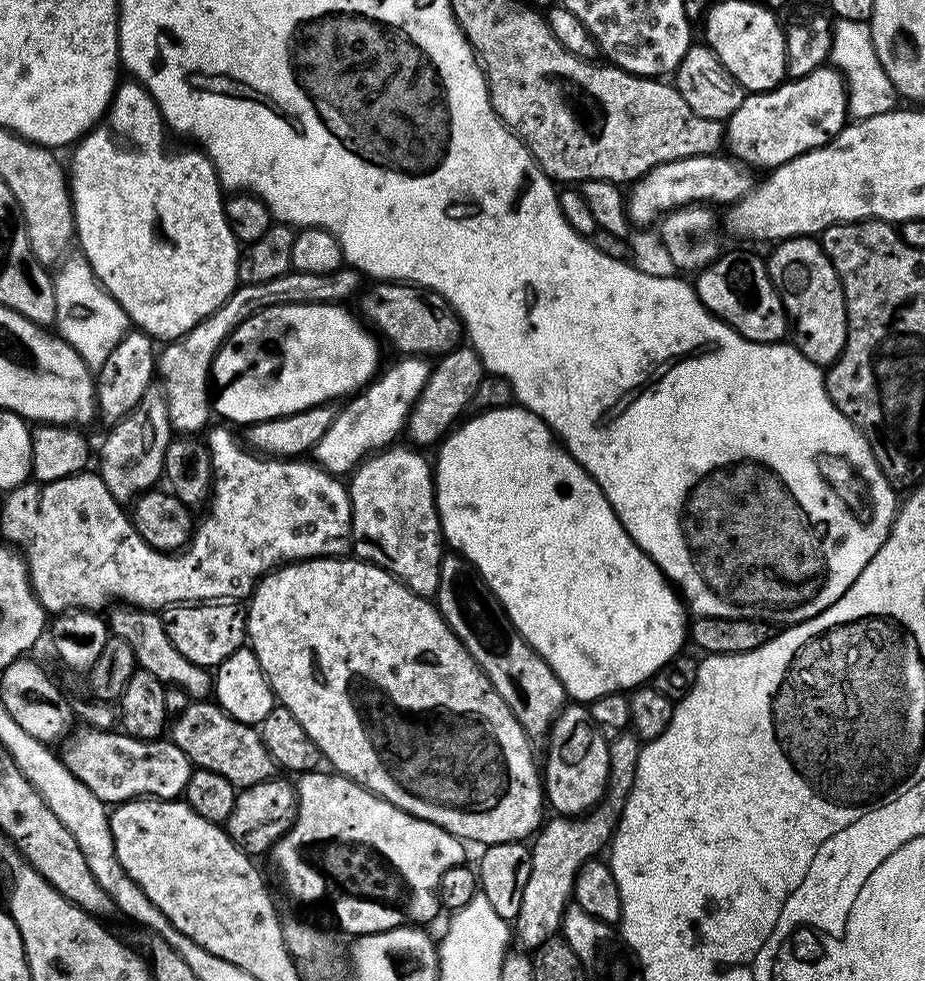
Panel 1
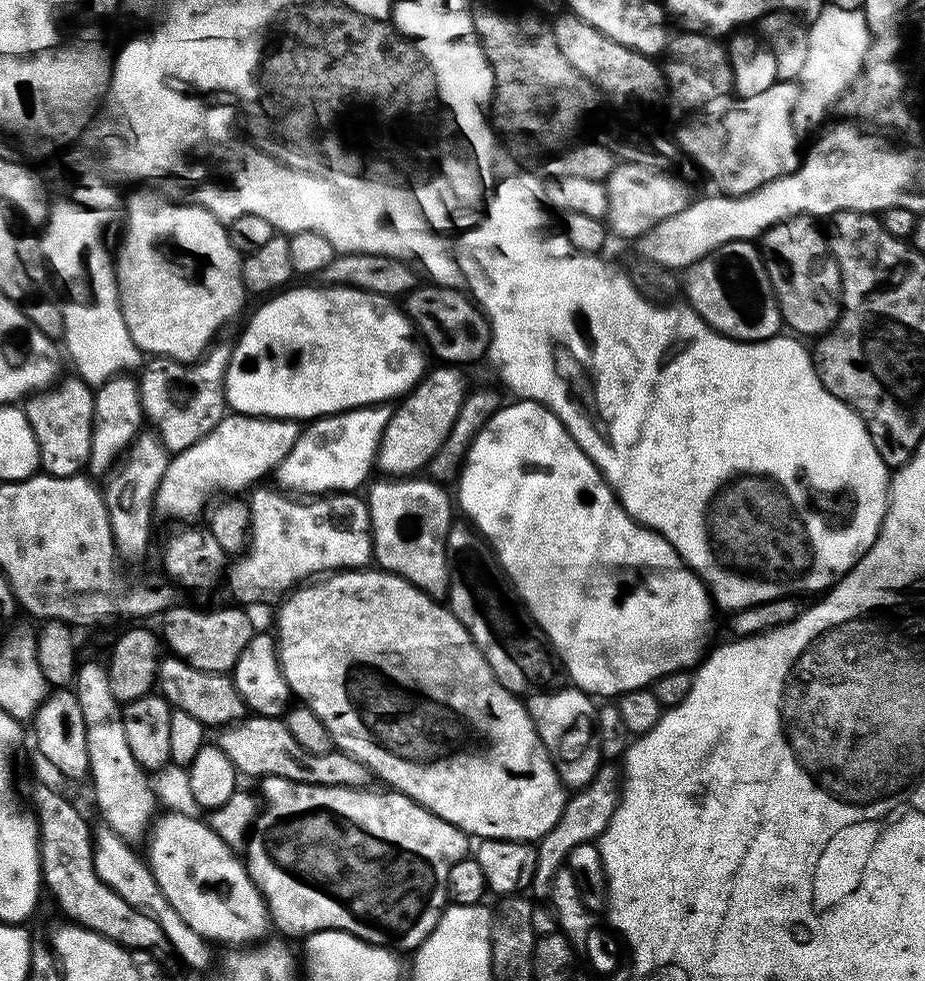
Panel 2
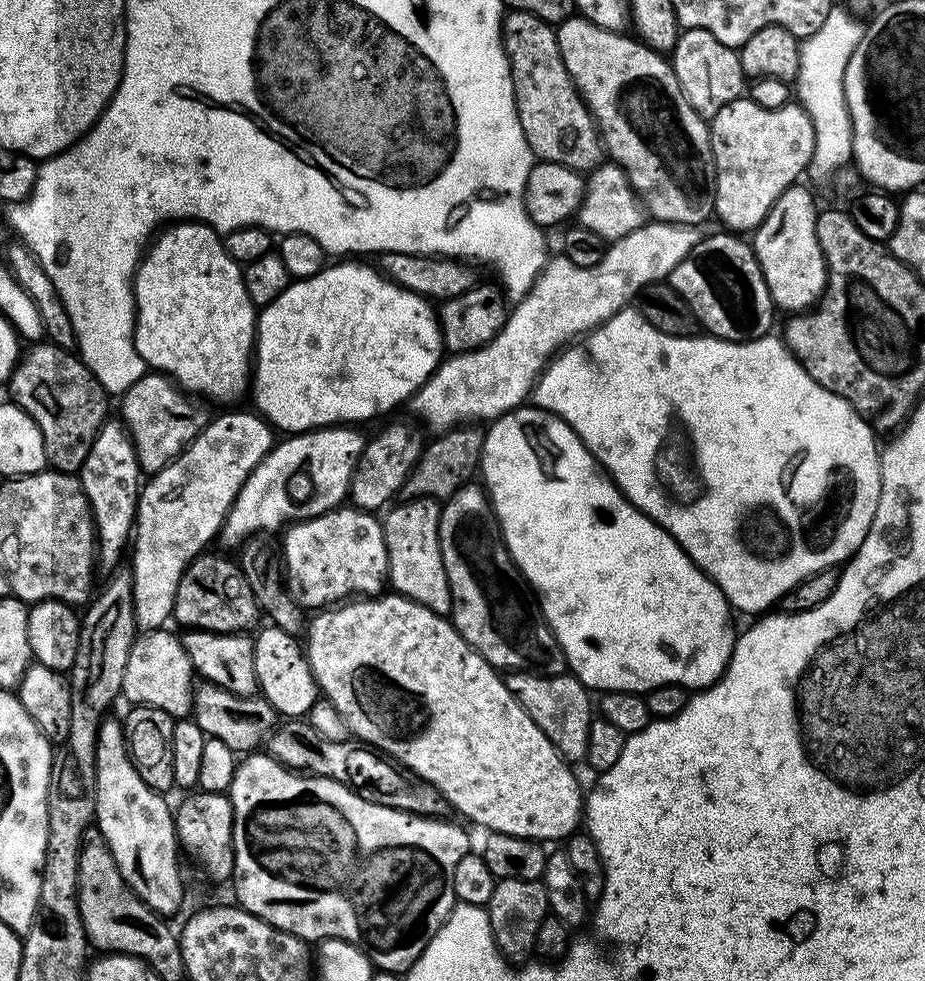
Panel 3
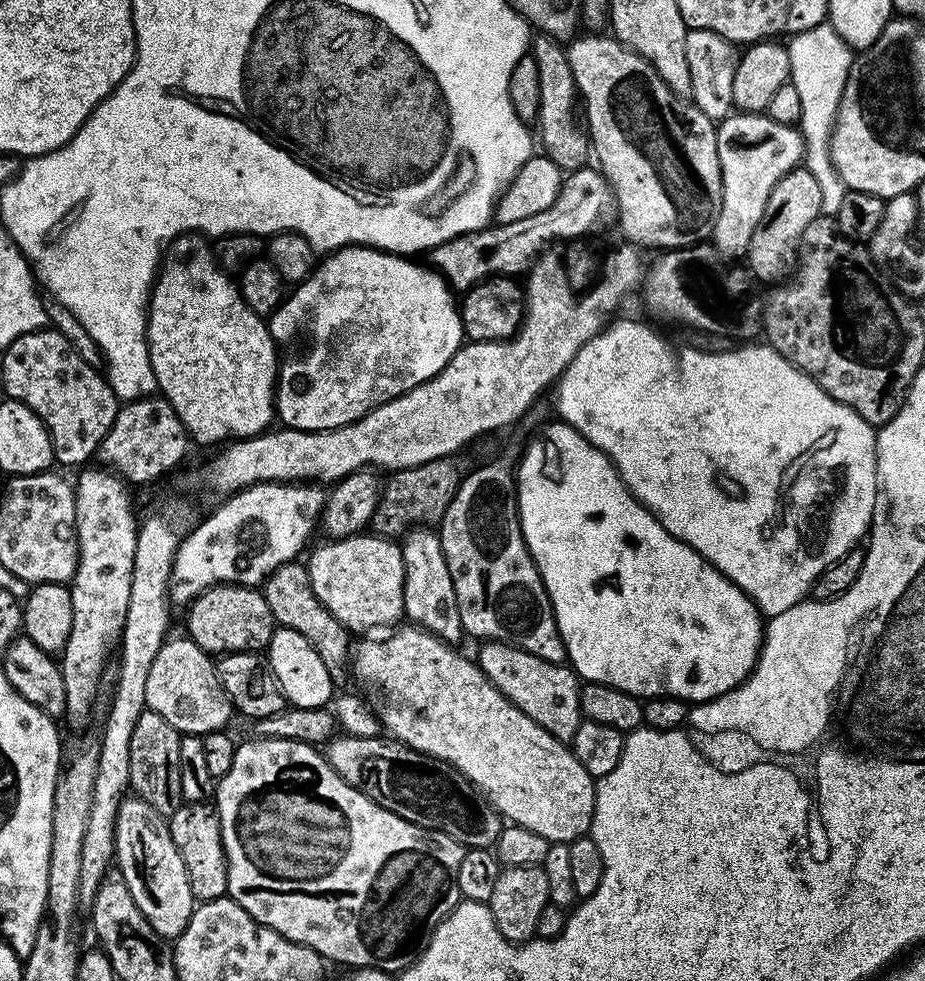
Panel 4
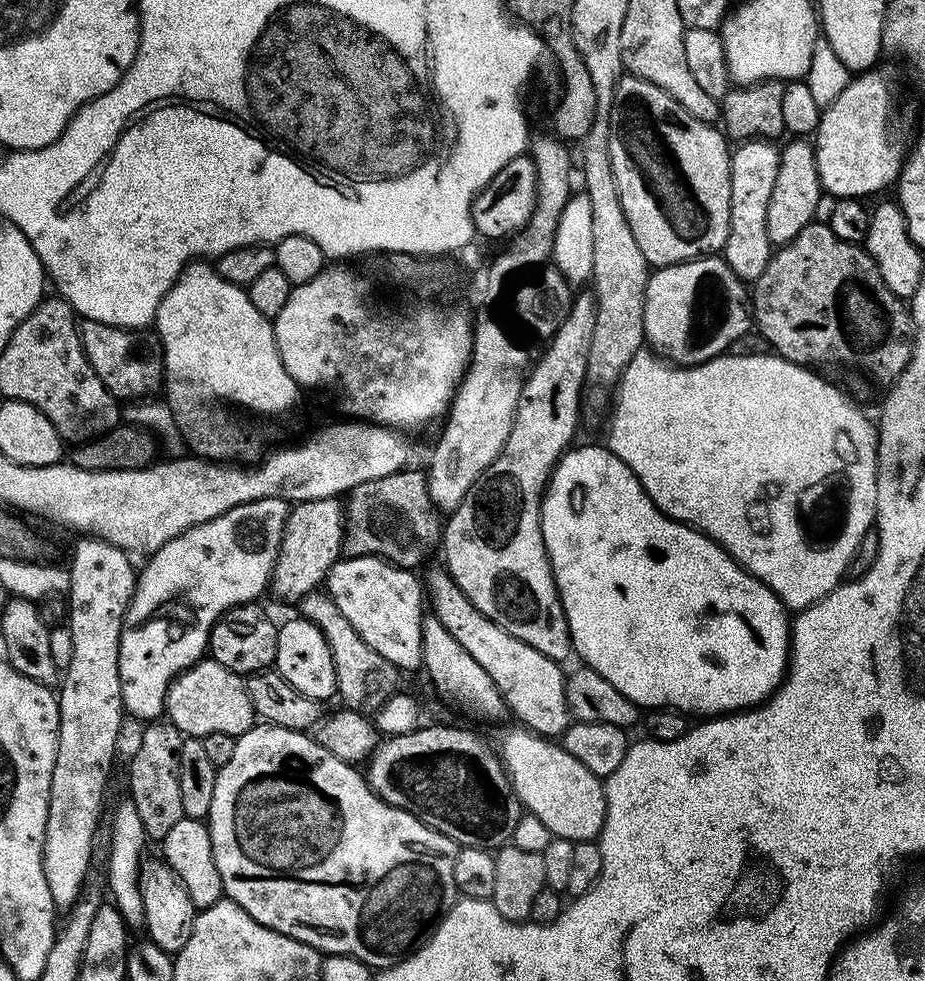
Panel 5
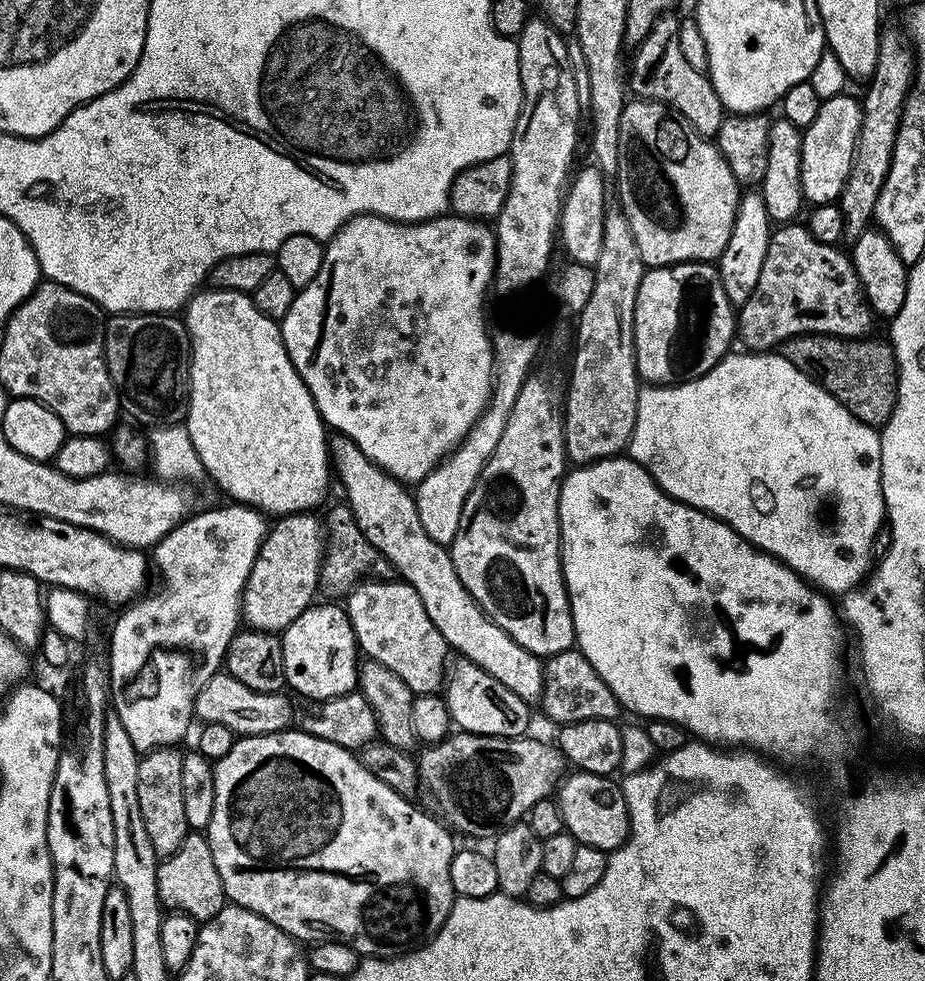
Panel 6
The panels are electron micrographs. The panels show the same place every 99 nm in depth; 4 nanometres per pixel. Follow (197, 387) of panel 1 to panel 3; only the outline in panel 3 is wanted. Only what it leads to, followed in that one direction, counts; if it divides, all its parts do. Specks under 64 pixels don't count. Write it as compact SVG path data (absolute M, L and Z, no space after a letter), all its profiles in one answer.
M145 371L134 386L122 393L119 415L128 428L132 445L140 463L141 473L155 474L175 460L188 443L208 425L210 412L192 404L193 397L169 377L155 371Z

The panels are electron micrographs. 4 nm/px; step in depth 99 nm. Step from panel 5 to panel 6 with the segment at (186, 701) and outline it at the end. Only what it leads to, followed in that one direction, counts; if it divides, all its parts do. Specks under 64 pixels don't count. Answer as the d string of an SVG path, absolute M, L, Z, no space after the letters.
M219 672L196 696L195 717L203 723L224 725L237 736L265 736L285 731L291 724L292 706L284 692L258 693L235 676Z

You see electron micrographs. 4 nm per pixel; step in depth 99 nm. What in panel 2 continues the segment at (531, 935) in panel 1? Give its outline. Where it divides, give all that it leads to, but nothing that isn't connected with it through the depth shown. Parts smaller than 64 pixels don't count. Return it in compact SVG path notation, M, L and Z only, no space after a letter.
M608 762L597 769L595 777L586 787L575 791L569 797L563 813L560 815L559 822L538 842L536 848L537 868L535 868L531 883L533 890L535 889L538 893L545 895L550 889L555 874L563 867L571 851L578 845L591 843L599 839L601 833L609 824L610 818L616 812L616 807L619 804L621 782L622 774L619 767Z

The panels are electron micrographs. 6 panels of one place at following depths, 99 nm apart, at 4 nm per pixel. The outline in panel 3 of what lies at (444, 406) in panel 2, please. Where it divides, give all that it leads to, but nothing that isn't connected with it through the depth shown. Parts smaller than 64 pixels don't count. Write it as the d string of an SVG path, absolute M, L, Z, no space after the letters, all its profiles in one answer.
M392 424L381 436L367 441L363 454L356 463L349 488L349 501L353 507L375 513L403 489L406 478L412 473L413 466L420 460L422 443L420 436L412 432L408 424Z

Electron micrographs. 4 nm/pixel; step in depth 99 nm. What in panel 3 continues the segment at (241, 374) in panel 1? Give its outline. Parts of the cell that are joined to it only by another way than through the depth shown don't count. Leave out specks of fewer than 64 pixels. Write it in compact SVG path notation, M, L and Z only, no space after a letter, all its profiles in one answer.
M332 262L322 269L318 274L314 274L310 278L305 280L293 279L292 283L289 284L287 290L282 294L278 294L278 298L274 298L274 302L263 305L259 309L258 319L256 322L256 347L254 349L254 363L250 368L250 396L252 392L252 400L256 405L254 405L255 411L259 415L263 416L269 424L272 425L273 429L279 430L280 428L284 431L284 434L299 434L301 432L310 432L318 428L331 428L333 426L352 426L357 422L356 420L372 420L375 416L384 416L387 412L392 412L400 403L411 401L412 396L426 383L427 380L432 376L433 372L440 367L442 363L442 341L440 338L440 321L438 319L437 313L434 308L431 308L429 301L425 297L418 293L411 292L410 289L402 287L400 284L396 284L395 281L388 279L380 270L375 267L373 269L368 264L348 264L352 262Z

